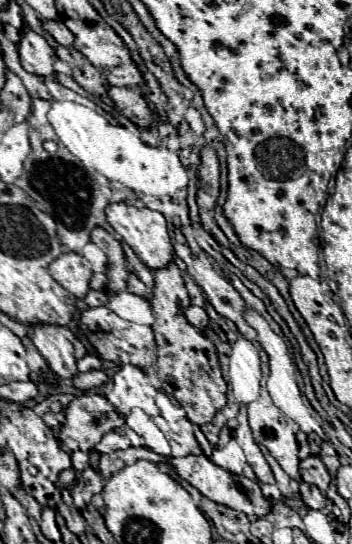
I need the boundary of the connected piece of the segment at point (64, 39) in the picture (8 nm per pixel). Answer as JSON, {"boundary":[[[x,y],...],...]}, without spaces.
{"boundary":[[[42,21],[42,27],[60,43],[60,45],[64,45],[64,47],[72,47],[72,43],[74,43],[74,35],[72,35],[72,31],[62,23],[62,21]]]}

